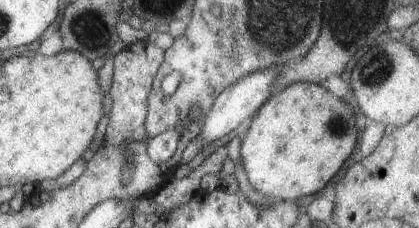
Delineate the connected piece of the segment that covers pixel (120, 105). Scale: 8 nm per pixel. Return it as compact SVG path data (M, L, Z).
M147 39L129 43L114 55L112 82L108 92L111 95L111 108L102 142L119 147L123 141L141 142L147 139L143 125L147 113L147 95L155 73L163 63L163 52L152 40Z

